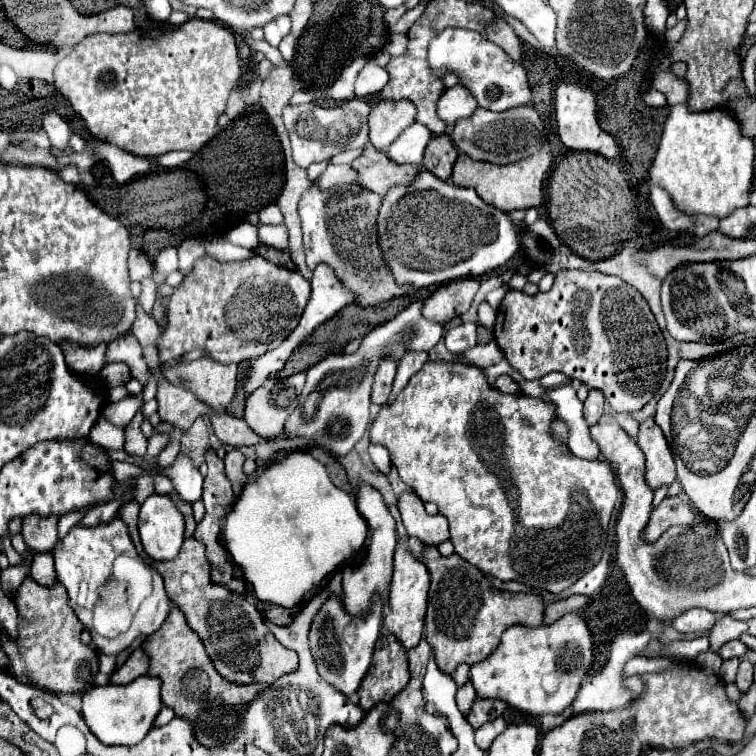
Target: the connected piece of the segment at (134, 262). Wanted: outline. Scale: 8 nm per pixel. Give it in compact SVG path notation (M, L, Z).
M135 251L135 255L129 257L129 273L133 281L141 281L151 275L151 263L141 251Z

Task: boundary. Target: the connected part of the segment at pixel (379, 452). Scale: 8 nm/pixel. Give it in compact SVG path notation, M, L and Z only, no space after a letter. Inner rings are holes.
M371 443L371 445L369 445L369 455L371 455L375 467L377 467L383 475L387 475L389 469L391 469L391 461L389 461L389 453L387 453L387 449L381 447L381 445Z

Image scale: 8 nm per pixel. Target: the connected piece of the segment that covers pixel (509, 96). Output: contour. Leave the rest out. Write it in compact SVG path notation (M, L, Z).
M445 29L429 45L427 61L433 69L449 69L461 77L465 85L477 99L479 107L491 111L507 111L519 105L531 105L531 89L527 81L527 71L515 63L501 47L483 39L471 29Z

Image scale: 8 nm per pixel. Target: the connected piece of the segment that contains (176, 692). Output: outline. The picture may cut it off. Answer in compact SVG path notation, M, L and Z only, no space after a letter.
M173 609L165 623L161 625L155 635L149 635L143 643L151 659L149 675L161 679L161 697L163 705L171 707L177 717L187 719L193 725L195 737L203 747L217 747L233 739L231 727L237 723L239 713L257 699L257 695L267 689L267 685L253 683L253 685L237 685L221 677L213 661L209 659L203 641L199 635L187 625L183 611Z

